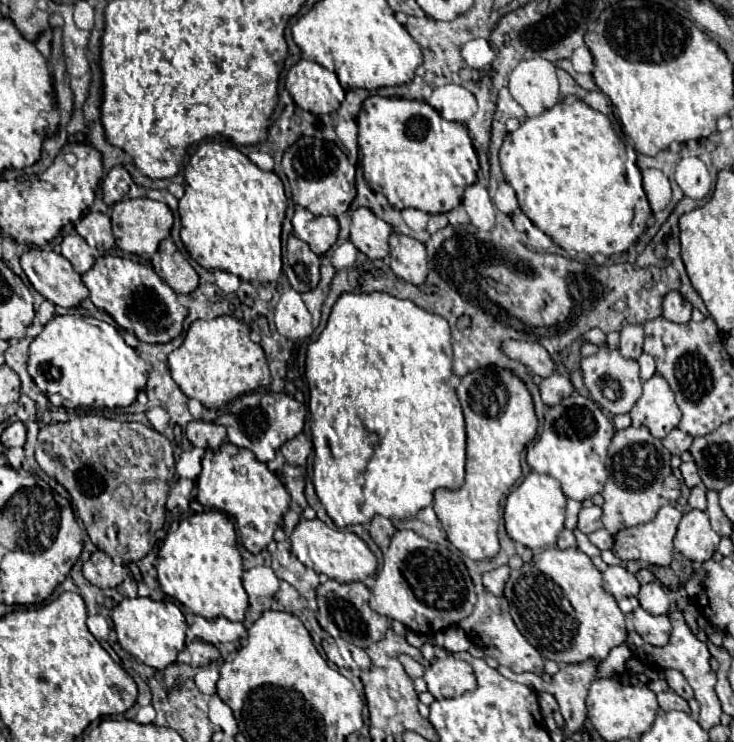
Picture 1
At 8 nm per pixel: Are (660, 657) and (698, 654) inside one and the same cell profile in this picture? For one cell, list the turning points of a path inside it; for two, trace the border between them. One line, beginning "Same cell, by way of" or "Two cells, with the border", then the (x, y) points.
Same cell, by way of (674, 651)

